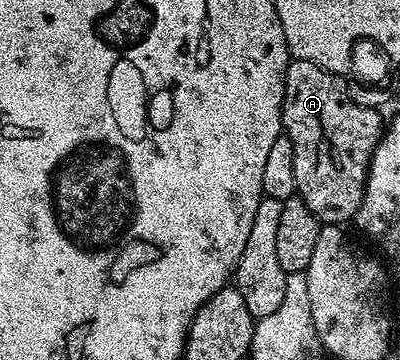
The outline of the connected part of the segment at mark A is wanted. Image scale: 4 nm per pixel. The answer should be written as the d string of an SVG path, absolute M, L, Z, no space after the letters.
M293 59L286 67L286 95L282 97L282 129L292 140L296 156L296 194L323 224L346 224L360 208L366 173L384 129L384 118L378 110L356 104L350 95L347 79L330 74L308 60Z

